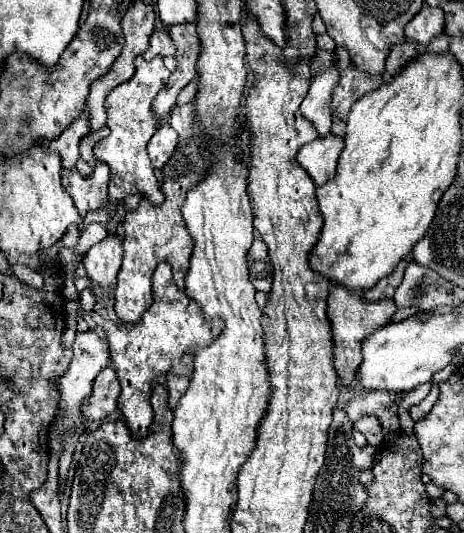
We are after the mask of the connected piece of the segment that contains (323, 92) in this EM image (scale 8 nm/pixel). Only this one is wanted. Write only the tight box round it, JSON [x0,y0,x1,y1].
[301,68,339,138]

